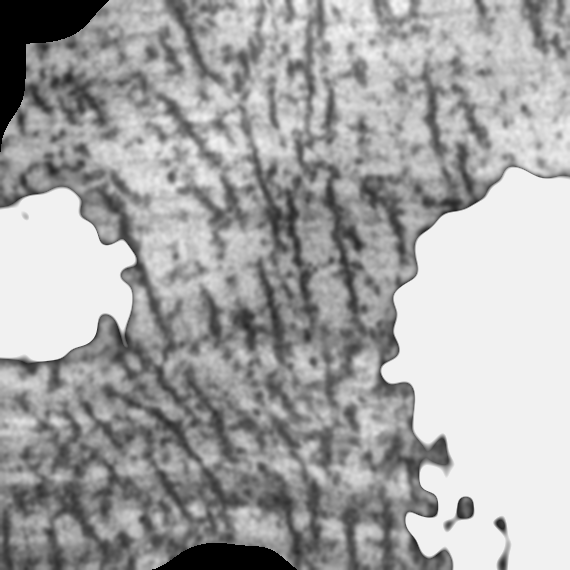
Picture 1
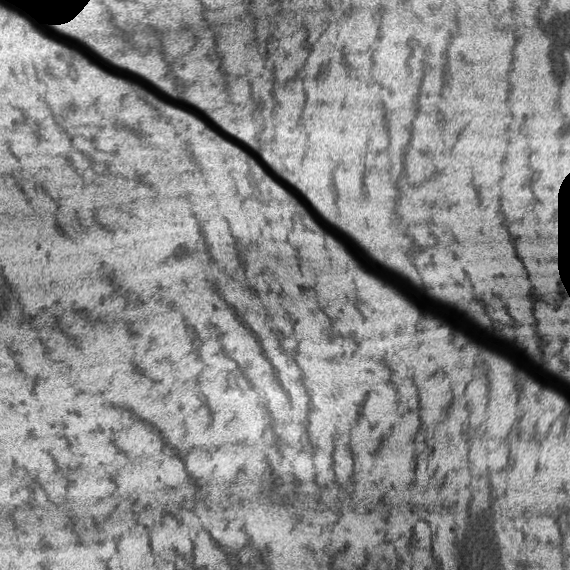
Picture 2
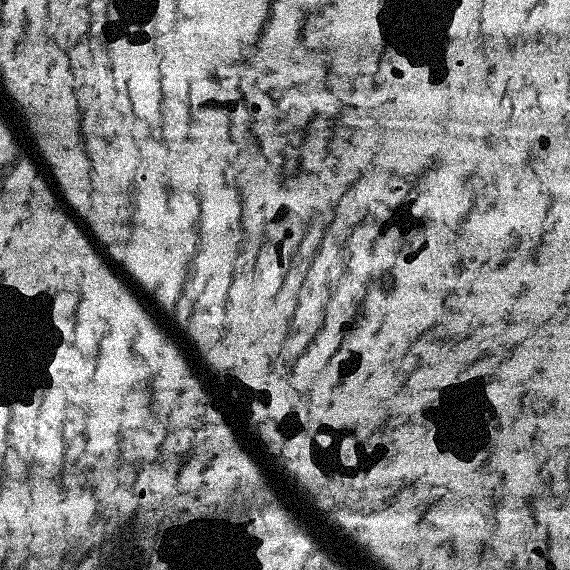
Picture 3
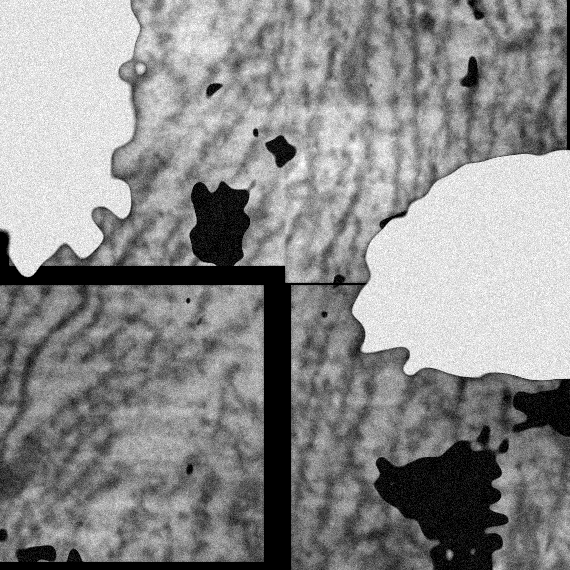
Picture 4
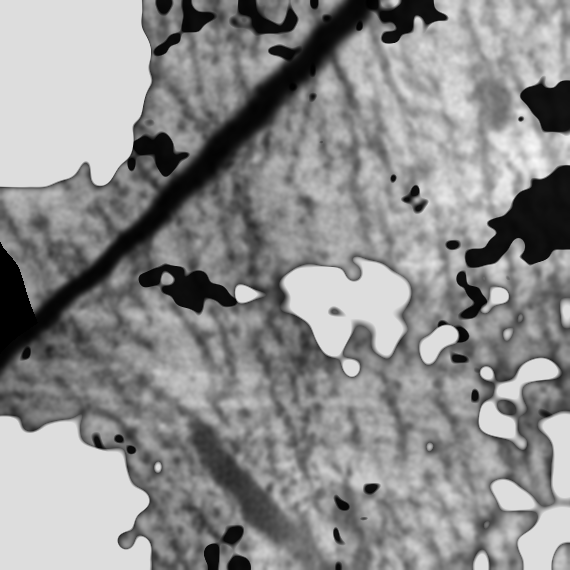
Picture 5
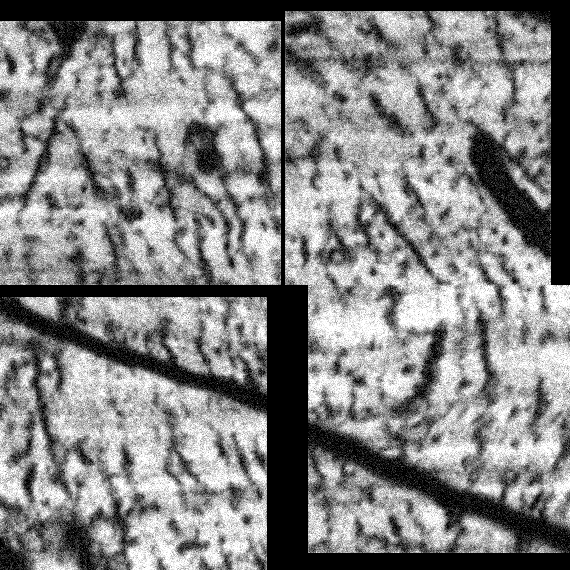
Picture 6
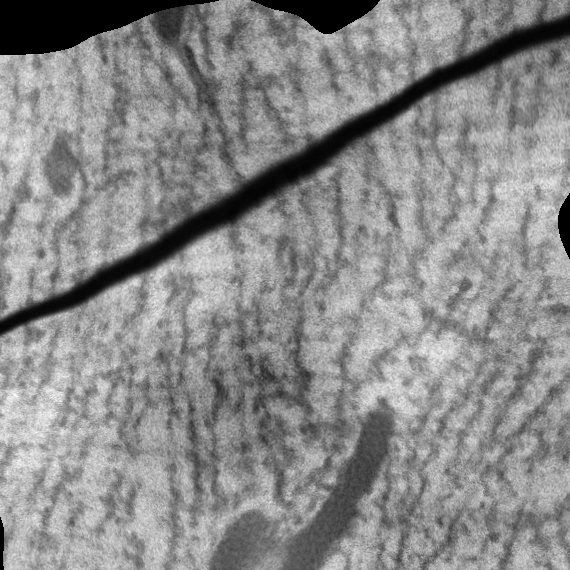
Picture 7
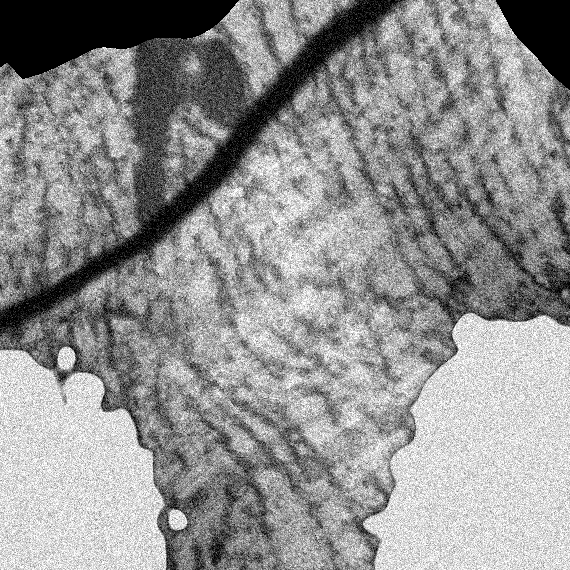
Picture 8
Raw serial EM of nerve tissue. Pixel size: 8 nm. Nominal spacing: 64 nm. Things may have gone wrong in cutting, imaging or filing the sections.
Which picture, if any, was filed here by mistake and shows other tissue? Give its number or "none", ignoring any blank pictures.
none

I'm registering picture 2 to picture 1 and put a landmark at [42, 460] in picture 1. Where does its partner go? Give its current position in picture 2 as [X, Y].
[31, 459]

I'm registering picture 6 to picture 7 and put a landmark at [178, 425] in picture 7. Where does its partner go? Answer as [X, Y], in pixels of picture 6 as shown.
[109, 415]

